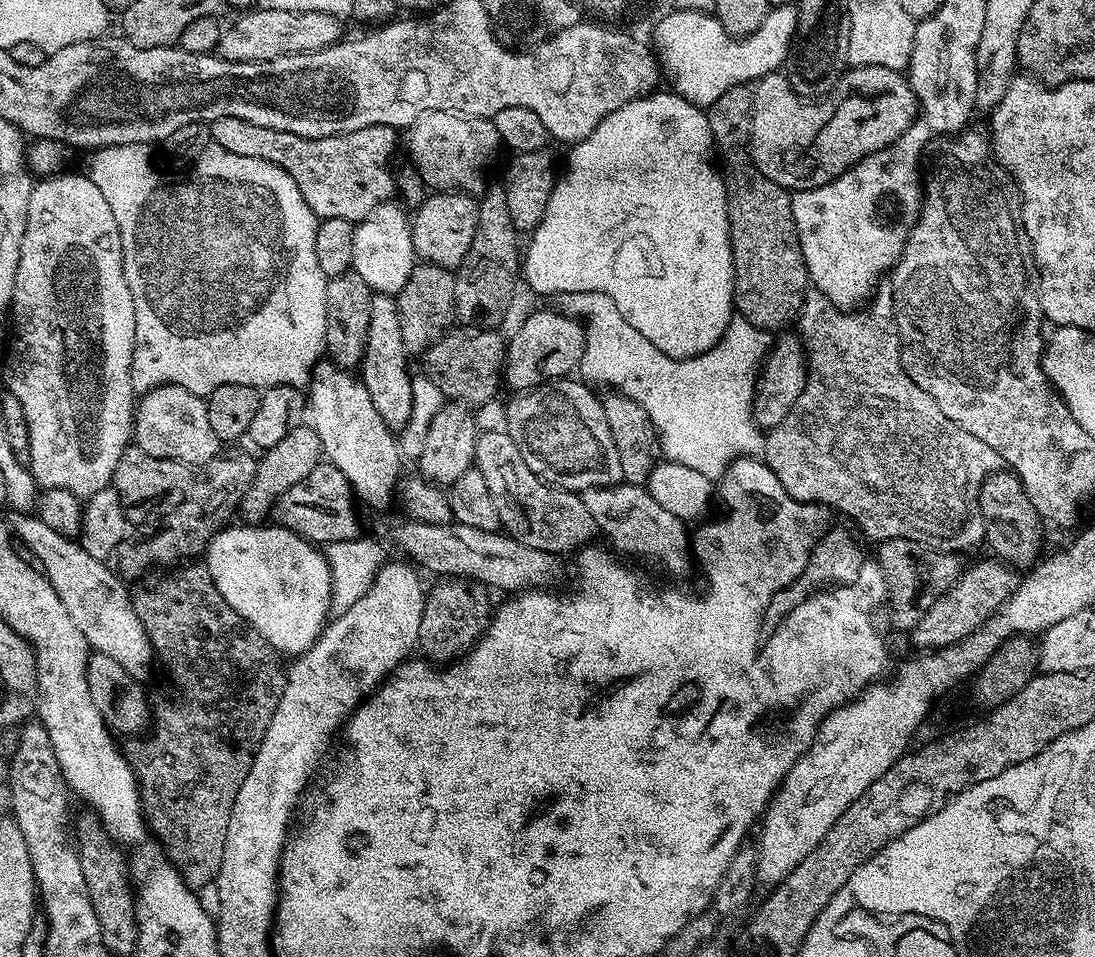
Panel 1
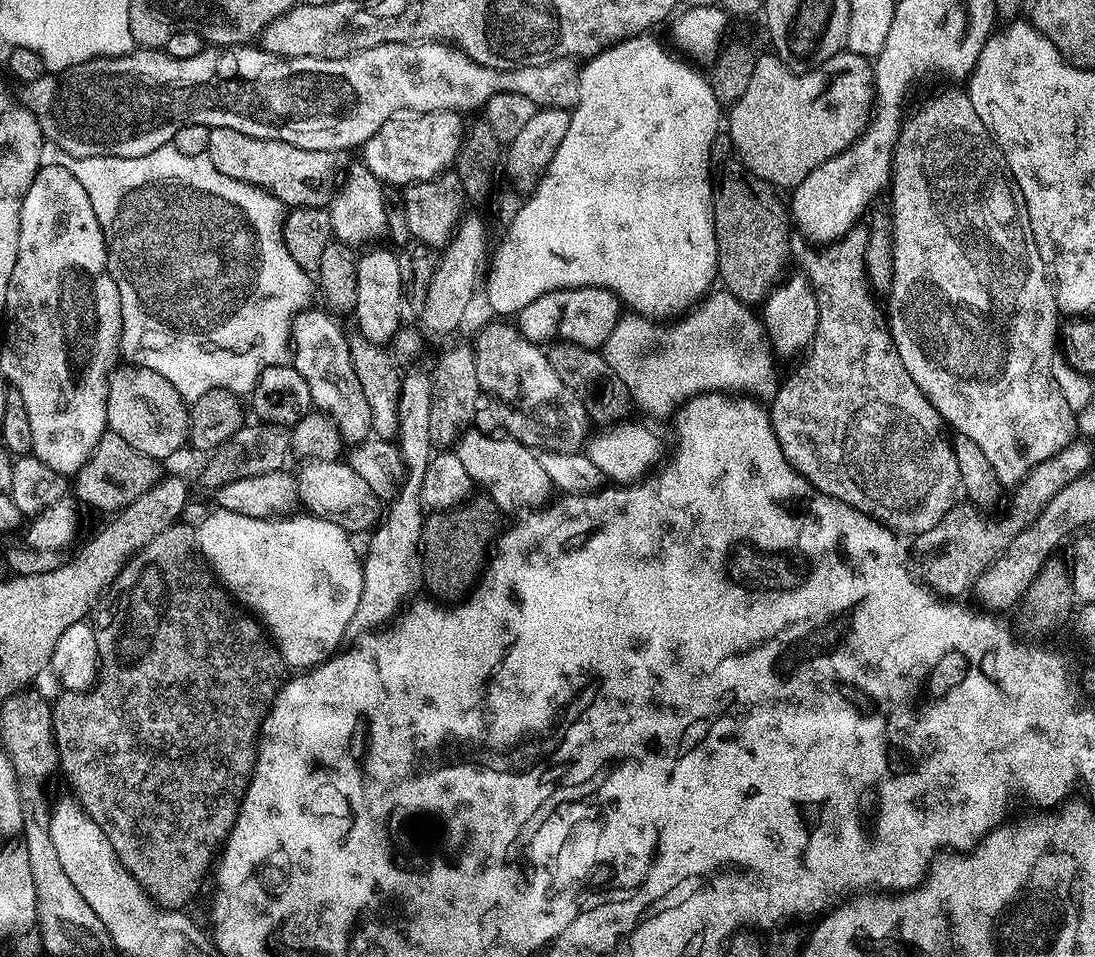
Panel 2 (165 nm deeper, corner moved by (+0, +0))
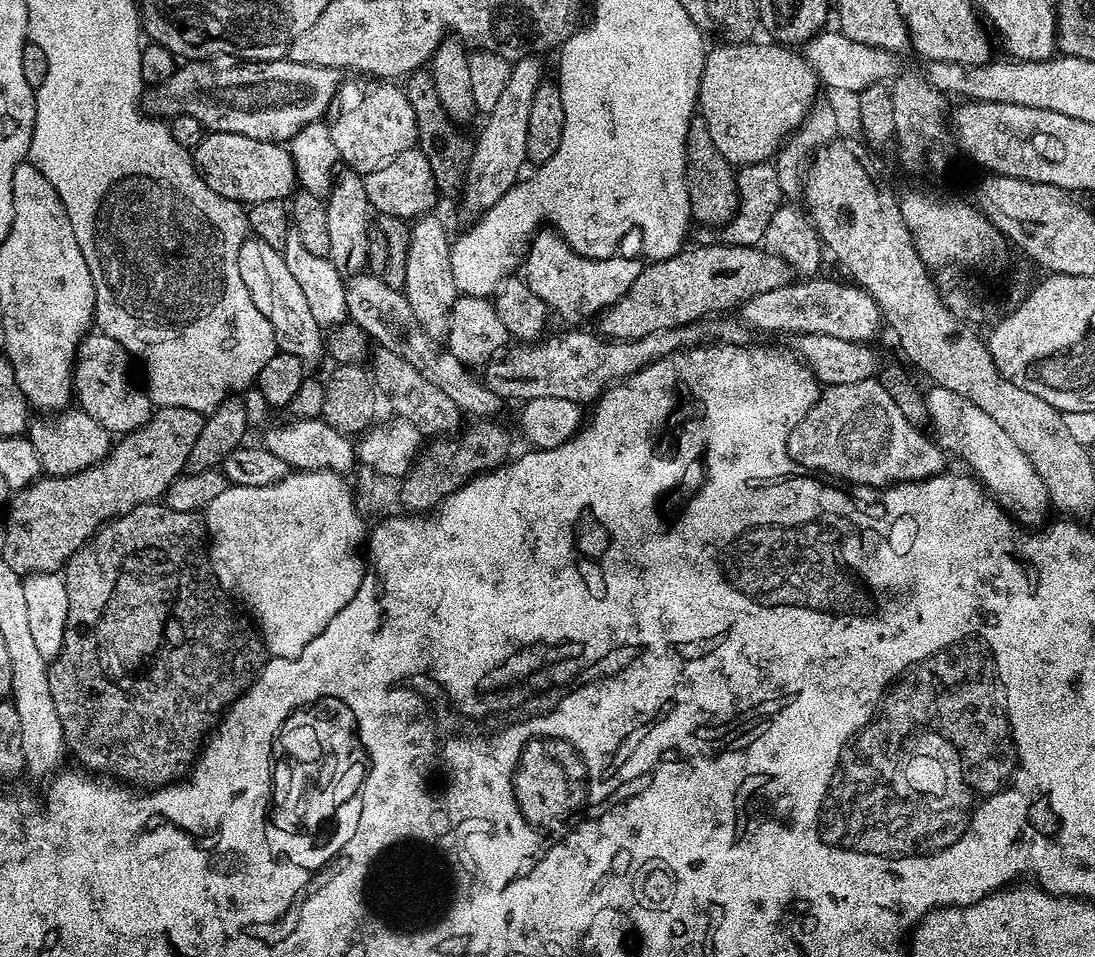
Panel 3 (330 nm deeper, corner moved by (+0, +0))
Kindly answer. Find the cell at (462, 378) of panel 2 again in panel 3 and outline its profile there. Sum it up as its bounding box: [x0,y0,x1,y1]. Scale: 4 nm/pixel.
[402,214,458,342]

